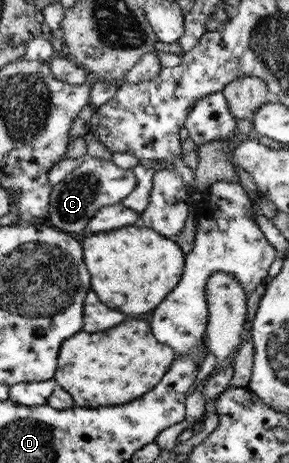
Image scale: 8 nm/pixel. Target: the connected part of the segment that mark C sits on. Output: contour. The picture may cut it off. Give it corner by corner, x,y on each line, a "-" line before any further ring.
91,157
85,159
65,179
53,186
51,204
46,223
67,233
81,236
87,230
89,220
104,206
121,203
123,198
133,192
137,177
132,169
117,167
113,161

